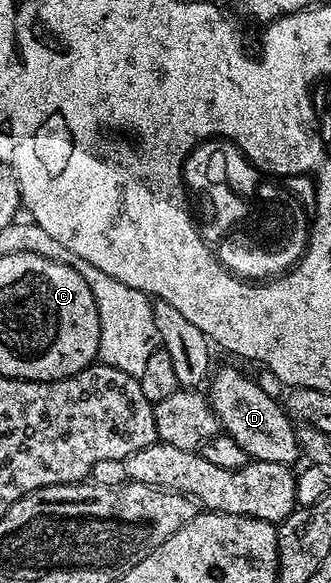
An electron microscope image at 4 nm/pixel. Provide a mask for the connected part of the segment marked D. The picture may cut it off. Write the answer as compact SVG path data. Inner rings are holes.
M222 368L208 380L208 399L212 410L218 416L218 423L225 435L231 436L244 450L250 460L280 462L291 466L300 460L298 433L295 421L286 414L285 407L278 404L253 380L238 368Z

